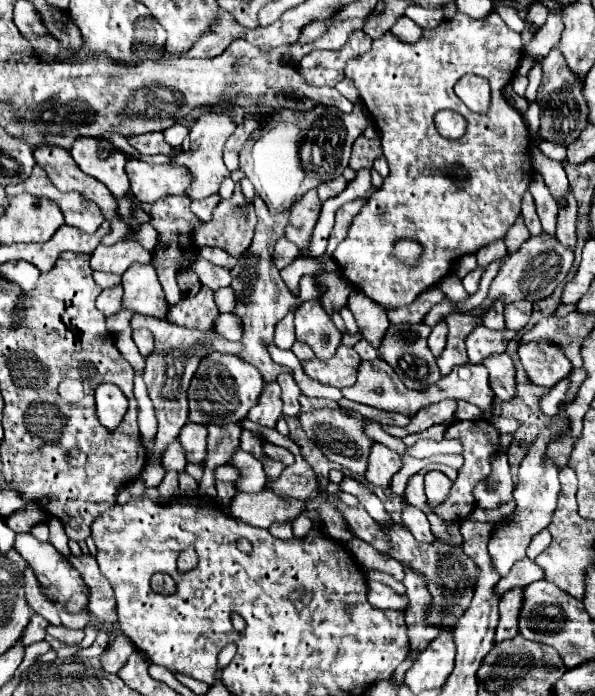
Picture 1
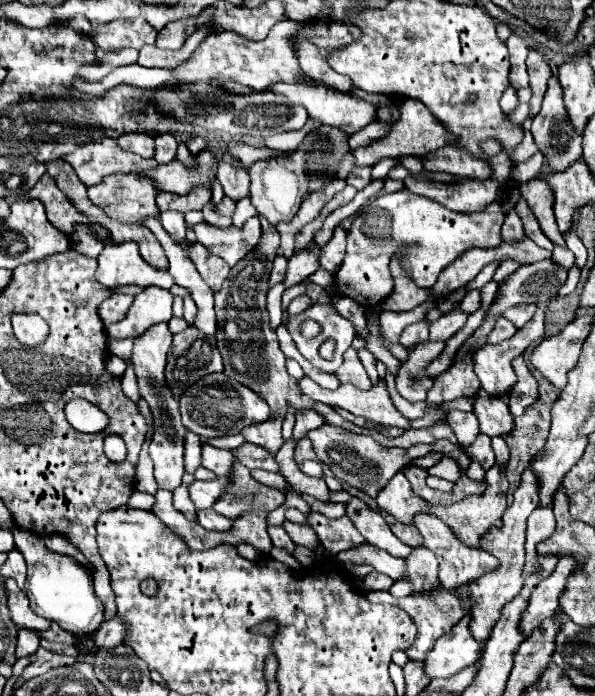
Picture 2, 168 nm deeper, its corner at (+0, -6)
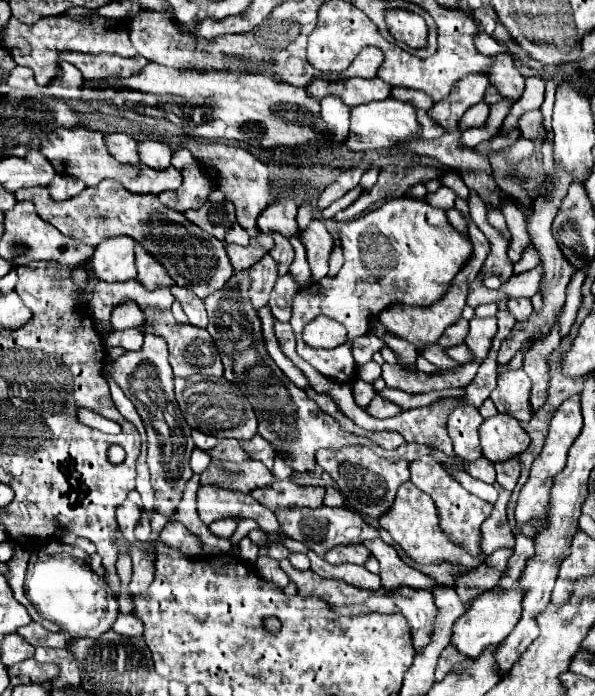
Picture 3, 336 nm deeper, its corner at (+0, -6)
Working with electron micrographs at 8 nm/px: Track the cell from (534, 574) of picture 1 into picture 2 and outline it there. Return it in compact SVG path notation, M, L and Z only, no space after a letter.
M536 508L527 521L525 542L524 578L528 578L534 568L538 566L535 546L542 540L549 538L556 526L556 520L552 508Z

